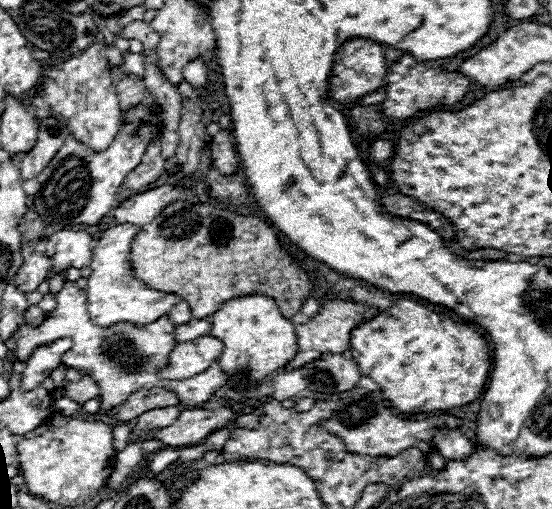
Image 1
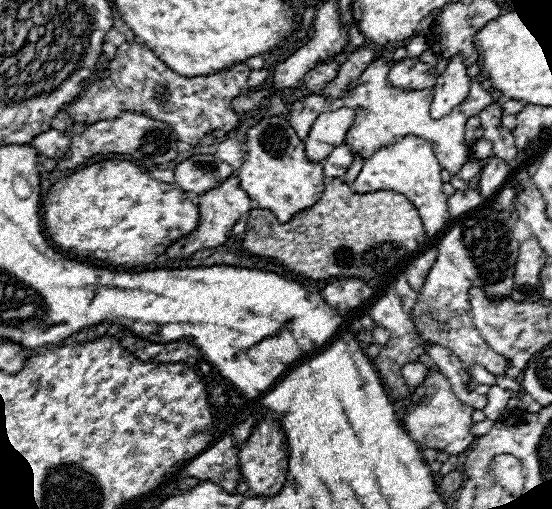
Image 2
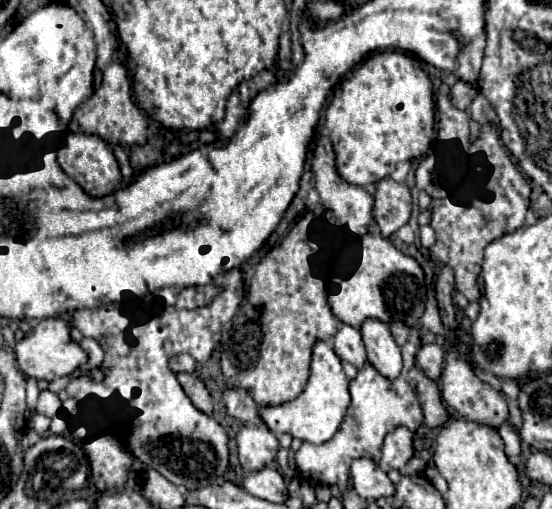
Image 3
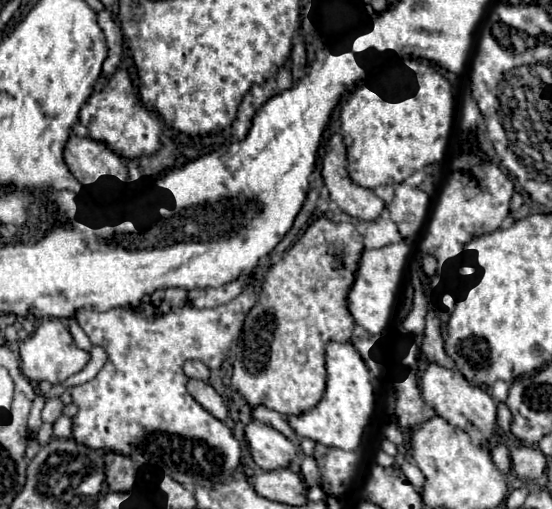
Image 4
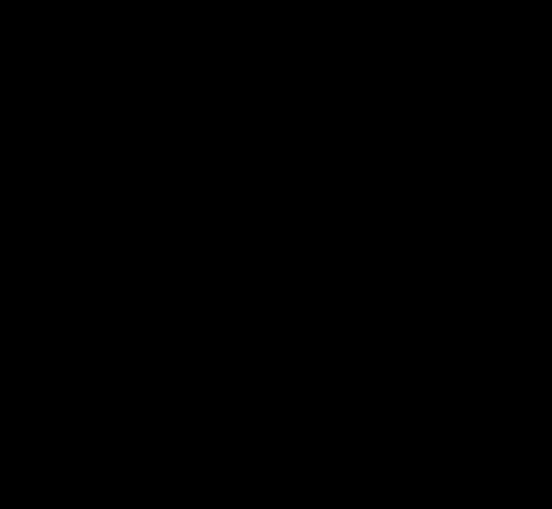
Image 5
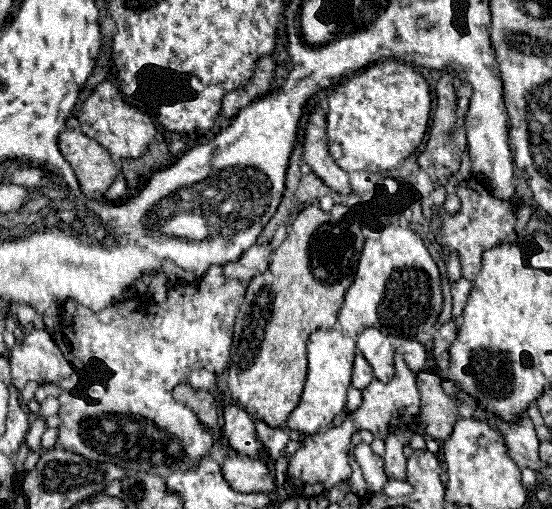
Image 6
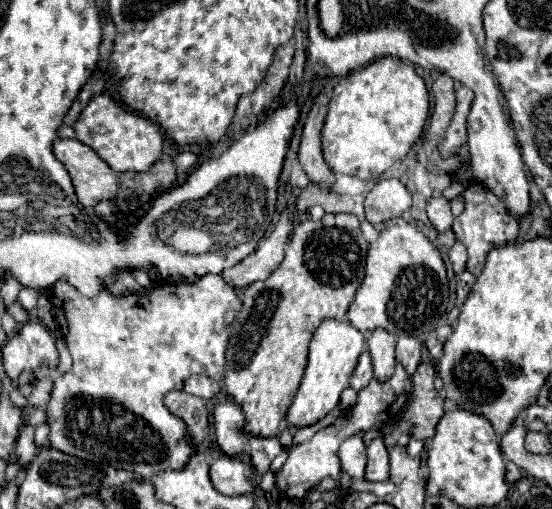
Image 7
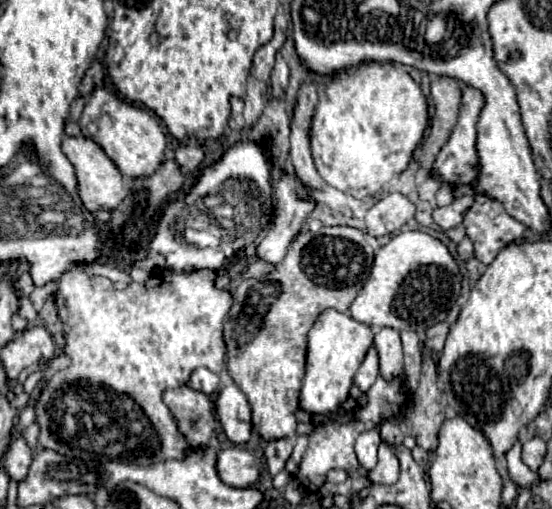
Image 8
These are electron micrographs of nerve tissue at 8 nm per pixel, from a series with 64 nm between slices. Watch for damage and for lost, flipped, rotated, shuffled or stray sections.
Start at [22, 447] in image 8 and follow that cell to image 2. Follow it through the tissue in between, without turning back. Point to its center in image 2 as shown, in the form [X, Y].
[497, 396]

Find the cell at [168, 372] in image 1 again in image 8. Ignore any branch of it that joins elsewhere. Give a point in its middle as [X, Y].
[392, 355]

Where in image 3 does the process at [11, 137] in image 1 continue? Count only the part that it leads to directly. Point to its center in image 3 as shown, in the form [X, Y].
[124, 507]

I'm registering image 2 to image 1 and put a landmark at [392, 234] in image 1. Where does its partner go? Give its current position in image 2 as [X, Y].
[177, 320]

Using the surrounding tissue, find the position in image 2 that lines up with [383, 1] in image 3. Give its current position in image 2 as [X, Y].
[7, 255]

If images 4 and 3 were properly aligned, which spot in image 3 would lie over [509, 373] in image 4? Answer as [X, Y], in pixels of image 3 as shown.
[526, 377]

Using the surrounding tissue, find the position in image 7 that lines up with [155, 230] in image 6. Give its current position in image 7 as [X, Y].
[153, 241]

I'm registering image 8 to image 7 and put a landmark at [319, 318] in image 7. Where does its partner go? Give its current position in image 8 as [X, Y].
[317, 313]

